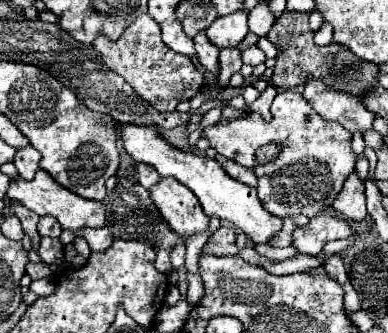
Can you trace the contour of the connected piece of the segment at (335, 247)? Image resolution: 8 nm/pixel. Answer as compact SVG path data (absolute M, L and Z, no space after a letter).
M347 238L347 240L335 240L335 242L329 242L325 248L323 248L323 254L339 254L339 252L343 252L349 244L353 244L355 240L353 238Z

